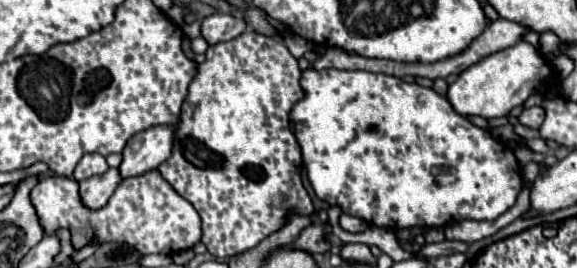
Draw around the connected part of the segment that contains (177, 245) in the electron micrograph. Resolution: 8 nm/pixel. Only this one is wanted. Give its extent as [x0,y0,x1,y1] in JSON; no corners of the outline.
[31,171,201,251]

